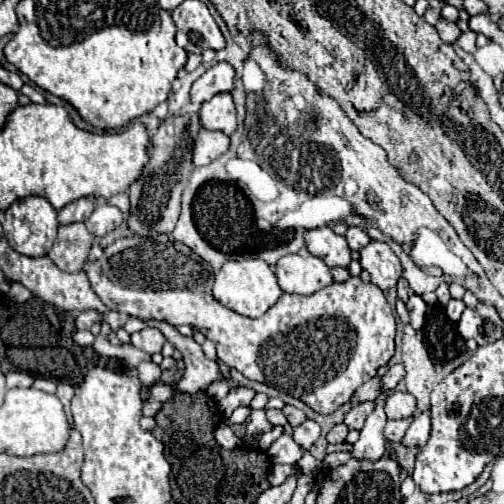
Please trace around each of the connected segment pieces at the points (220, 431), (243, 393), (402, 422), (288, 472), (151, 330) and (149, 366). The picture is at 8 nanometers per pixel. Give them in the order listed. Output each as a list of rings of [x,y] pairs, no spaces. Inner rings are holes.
[[[221,423],[221,425],[217,427],[215,439],[217,439],[217,443],[219,443],[221,447],[225,447],[225,449],[235,449],[235,447],[241,445],[241,439],[239,439],[239,437],[231,431],[231,427],[225,425],[225,423]]]
[[[233,387],[219,403],[221,403],[221,411],[223,417],[231,417],[231,413],[241,407],[241,405],[249,405],[251,399],[255,397],[255,391],[249,387]]]
[[[399,419],[399,421],[389,421],[385,427],[385,439],[391,443],[399,443],[411,425],[411,419]]]
[[[273,465],[271,473],[269,473],[269,483],[271,485],[279,485],[283,483],[287,477],[291,477],[295,473],[295,469],[291,465]]]
[[[145,327],[143,331],[137,331],[137,333],[131,335],[131,343],[137,349],[153,355],[153,353],[159,353],[163,349],[167,339],[165,339],[165,335],[157,327]]]
[[[143,361],[143,363],[137,367],[137,371],[139,371],[139,381],[141,381],[143,387],[153,385],[153,383],[159,381],[159,377],[161,377],[161,367],[155,365],[155,363],[151,363],[151,361]]]

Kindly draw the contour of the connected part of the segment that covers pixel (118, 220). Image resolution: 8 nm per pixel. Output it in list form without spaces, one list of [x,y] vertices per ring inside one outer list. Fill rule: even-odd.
[[[99,203],[95,207],[95,211],[91,213],[91,217],[85,221],[87,229],[95,235],[95,237],[103,237],[107,233],[111,233],[113,229],[117,229],[123,223],[123,213],[109,205],[109,203]]]

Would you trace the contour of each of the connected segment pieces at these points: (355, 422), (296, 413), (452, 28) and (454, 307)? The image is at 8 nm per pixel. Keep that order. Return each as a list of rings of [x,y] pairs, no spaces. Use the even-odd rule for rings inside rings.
[[[359,403],[345,415],[345,425],[349,429],[363,429],[367,415],[375,409],[375,403]]]
[[[285,405],[285,409],[283,409],[283,413],[285,413],[285,417],[287,417],[287,421],[291,423],[291,427],[299,427],[301,423],[305,423],[305,421],[307,421],[307,417],[305,417],[305,413],[303,413],[303,411],[299,411],[297,407],[291,407],[291,405]]]
[[[439,19],[439,23],[437,23],[435,29],[437,29],[439,37],[445,43],[449,43],[449,45],[453,45],[459,39],[459,35],[461,35],[461,29],[457,27],[457,23],[451,23],[451,21],[445,21],[445,19]]]
[[[451,299],[449,303],[447,303],[447,317],[451,319],[451,321],[459,321],[459,317],[461,317],[461,313],[465,311],[465,303],[463,301],[459,301],[459,299]]]

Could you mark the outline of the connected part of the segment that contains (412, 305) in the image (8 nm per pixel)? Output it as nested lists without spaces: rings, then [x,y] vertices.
[[[411,295],[407,301],[407,309],[411,315],[411,325],[413,329],[421,329],[425,323],[425,311],[427,311],[427,303],[419,297],[419,295]]]

